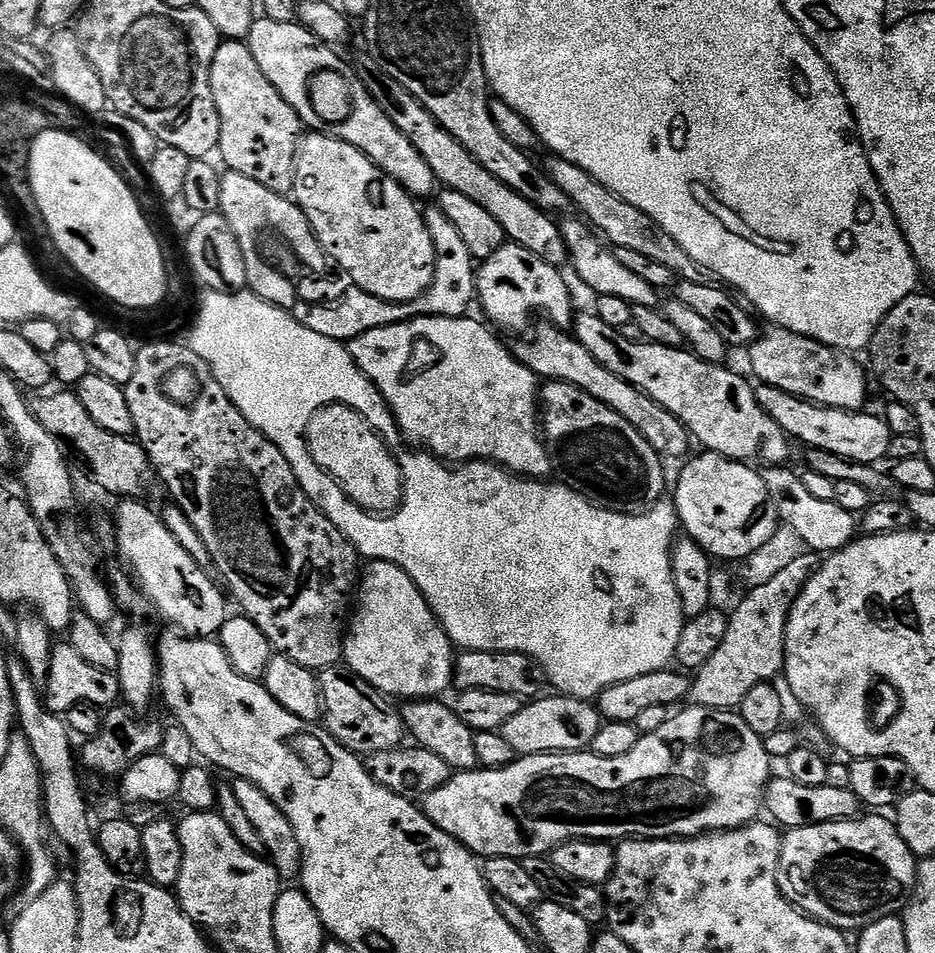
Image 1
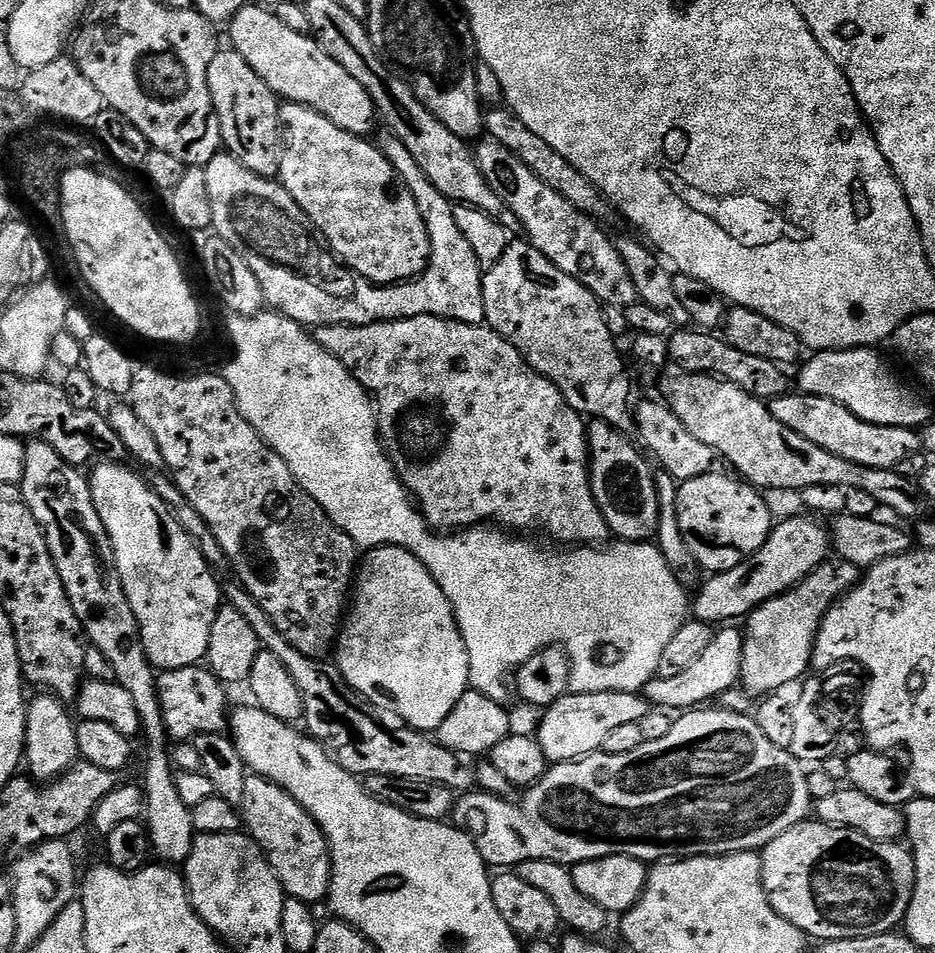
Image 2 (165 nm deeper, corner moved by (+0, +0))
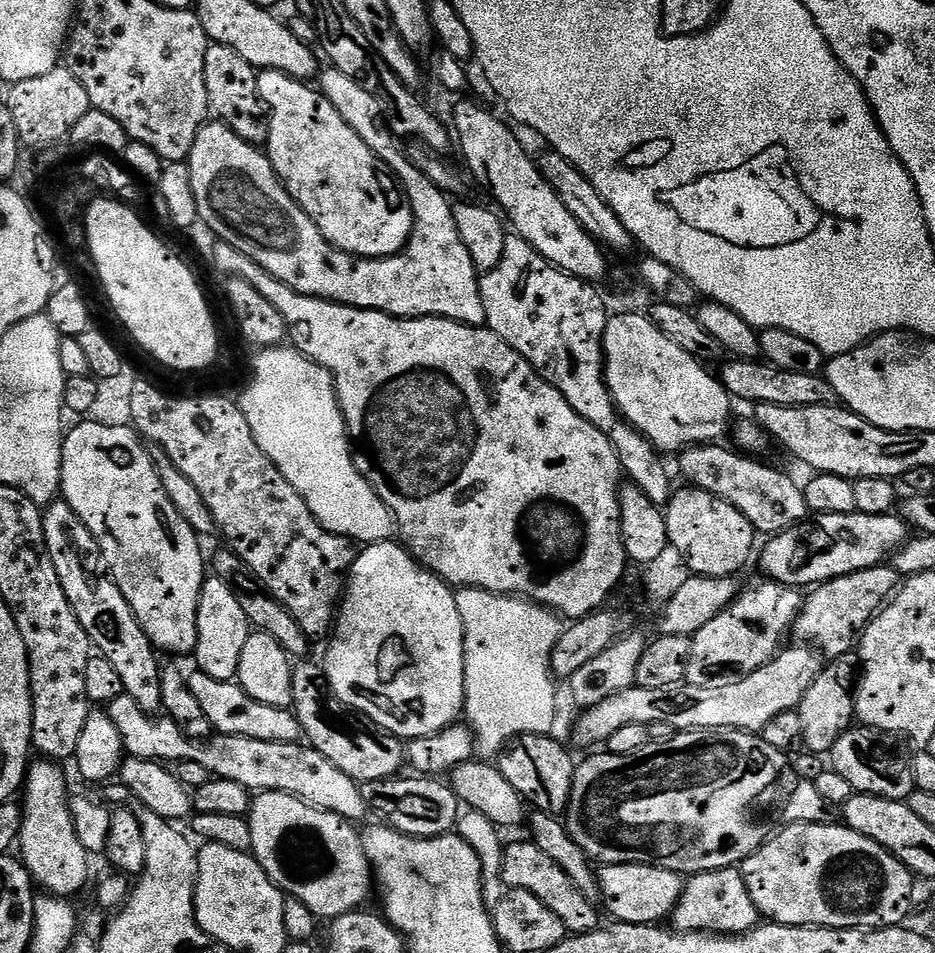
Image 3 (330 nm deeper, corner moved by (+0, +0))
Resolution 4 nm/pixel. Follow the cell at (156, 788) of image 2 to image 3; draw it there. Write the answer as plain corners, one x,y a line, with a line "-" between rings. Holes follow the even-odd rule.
62,498
43,509
44,537
50,550
50,558
54,562
54,570
58,570
58,582
62,582
62,590
66,590
66,598
78,618
82,622
82,630
86,630
92,639
92,647
101,656
105,656
113,664
115,672
122,678
124,695
134,698
138,706
149,714
156,714
164,707
162,702
161,657
153,648
150,638
142,630
134,610
126,602
122,590
107,575
95,576
84,569
80,560
101,559
100,547
86,530
82,518
74,514
74,510

